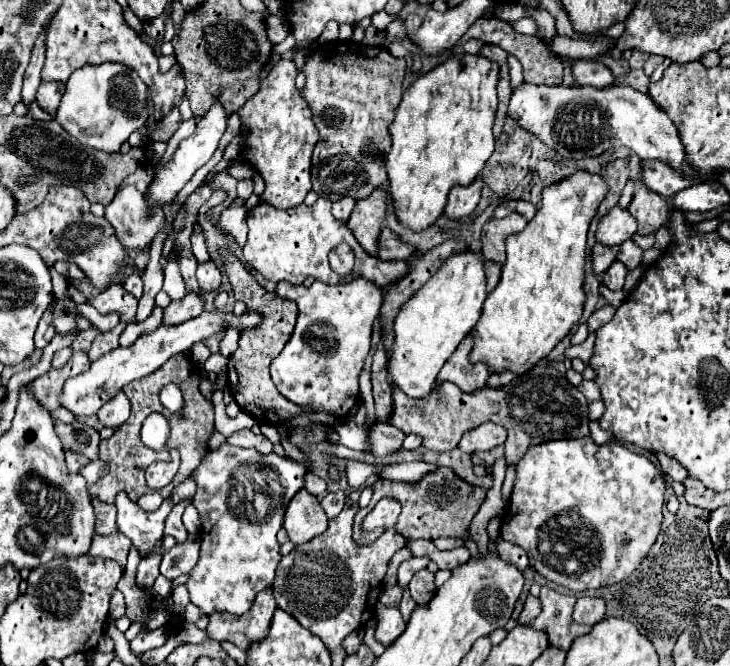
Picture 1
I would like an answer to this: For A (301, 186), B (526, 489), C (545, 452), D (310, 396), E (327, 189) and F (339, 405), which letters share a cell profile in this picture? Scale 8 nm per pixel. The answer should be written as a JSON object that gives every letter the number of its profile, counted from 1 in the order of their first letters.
{"A":1,"B":2,"C":2,"D":3,"E":4,"F":3}

